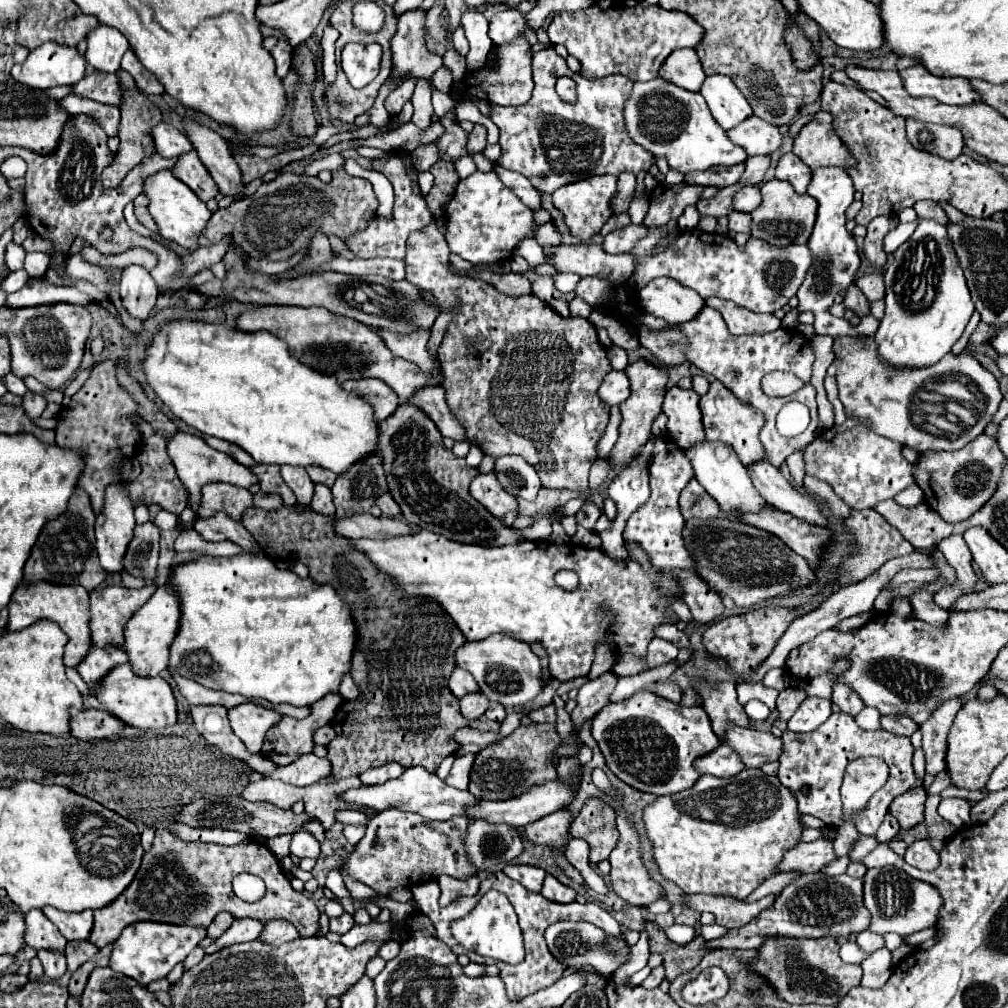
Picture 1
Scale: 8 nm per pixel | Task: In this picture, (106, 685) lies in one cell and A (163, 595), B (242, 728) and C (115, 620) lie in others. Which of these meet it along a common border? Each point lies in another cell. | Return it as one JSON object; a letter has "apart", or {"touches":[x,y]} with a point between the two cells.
{"A":{"touches":[138,674]},"B":"apart","C":"apart"}

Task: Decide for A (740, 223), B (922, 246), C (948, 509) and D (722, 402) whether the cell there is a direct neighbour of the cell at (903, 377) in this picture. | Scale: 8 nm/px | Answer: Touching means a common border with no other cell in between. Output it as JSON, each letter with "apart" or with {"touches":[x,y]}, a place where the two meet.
{"A":"apart","B":{"touches":[905,367]},"C":{"touches":[953,450]},"D":"apart"}

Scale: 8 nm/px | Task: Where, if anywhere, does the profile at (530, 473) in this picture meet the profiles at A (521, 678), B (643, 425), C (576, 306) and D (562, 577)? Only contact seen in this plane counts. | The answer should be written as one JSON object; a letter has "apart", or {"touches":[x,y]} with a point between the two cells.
{"A":"apart","B":"apart","C":"apart","D":"apart"}

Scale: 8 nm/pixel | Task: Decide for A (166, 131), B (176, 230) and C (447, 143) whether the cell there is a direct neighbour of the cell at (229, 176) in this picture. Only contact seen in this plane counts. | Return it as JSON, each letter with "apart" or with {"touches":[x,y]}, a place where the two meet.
{"A":{"touches":[188,137]},"B":"apart","C":"apart"}

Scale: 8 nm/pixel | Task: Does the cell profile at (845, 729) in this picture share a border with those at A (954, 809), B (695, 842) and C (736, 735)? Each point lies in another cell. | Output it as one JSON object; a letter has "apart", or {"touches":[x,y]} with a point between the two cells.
{"A":"apart","B":{"touches":[792,791]},"C":{"touches":[781,748]}}

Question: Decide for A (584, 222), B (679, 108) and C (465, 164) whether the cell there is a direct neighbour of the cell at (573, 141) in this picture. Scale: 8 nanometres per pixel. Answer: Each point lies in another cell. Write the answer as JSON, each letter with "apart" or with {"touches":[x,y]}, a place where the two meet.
{"A":{"touches":[583,178]},"B":{"touches":[626,126]},"C":"apart"}

